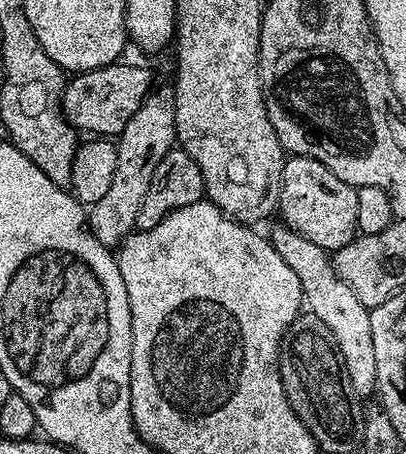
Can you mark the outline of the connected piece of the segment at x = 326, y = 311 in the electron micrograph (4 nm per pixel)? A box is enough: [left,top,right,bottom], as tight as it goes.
[268,225,377,397]

